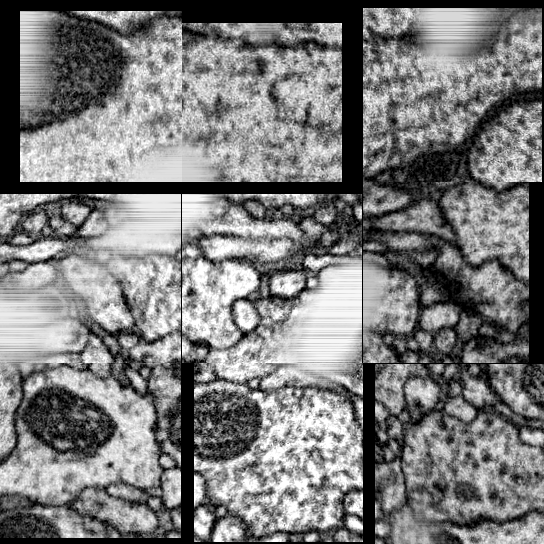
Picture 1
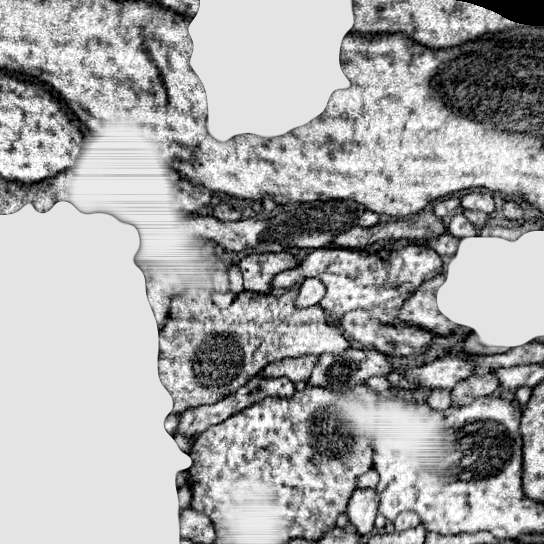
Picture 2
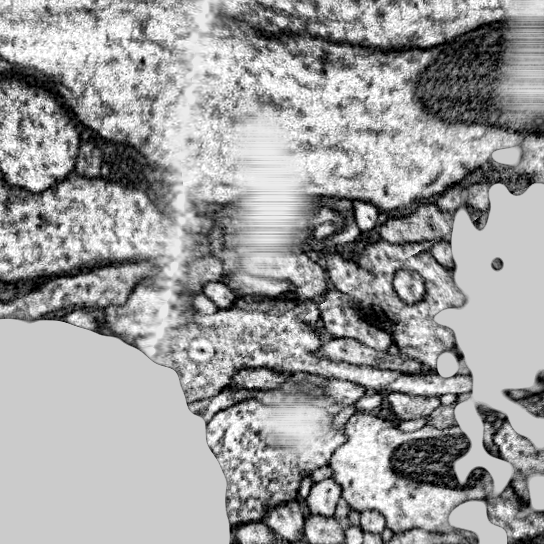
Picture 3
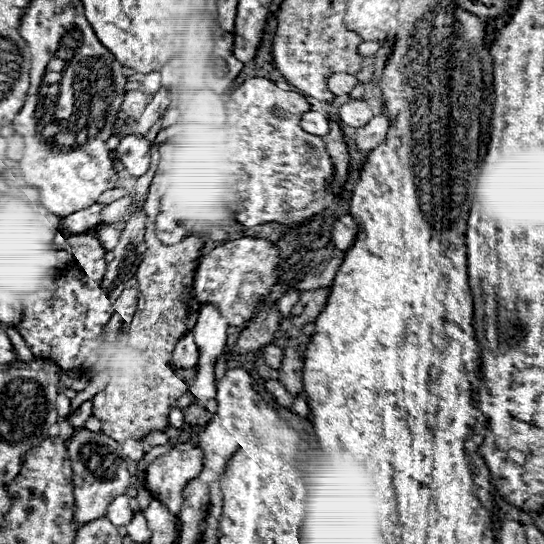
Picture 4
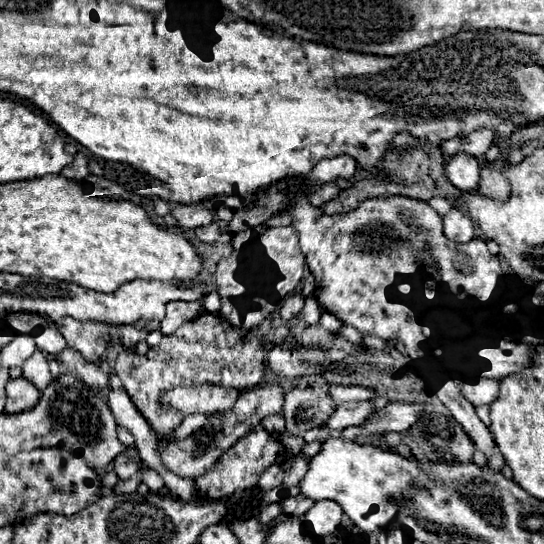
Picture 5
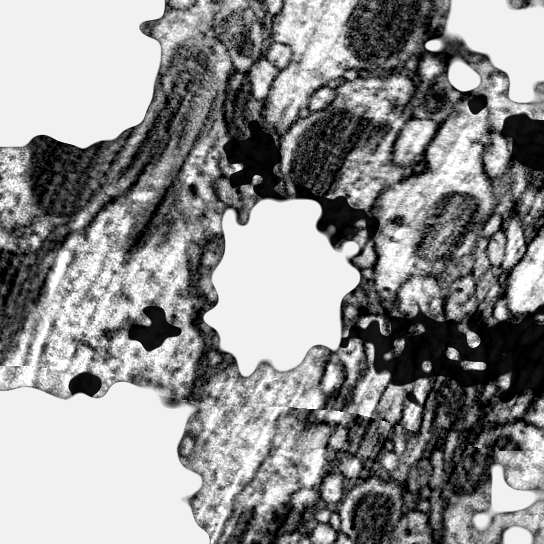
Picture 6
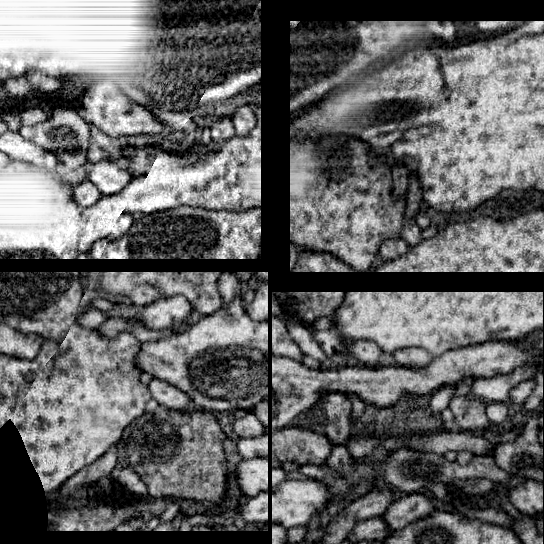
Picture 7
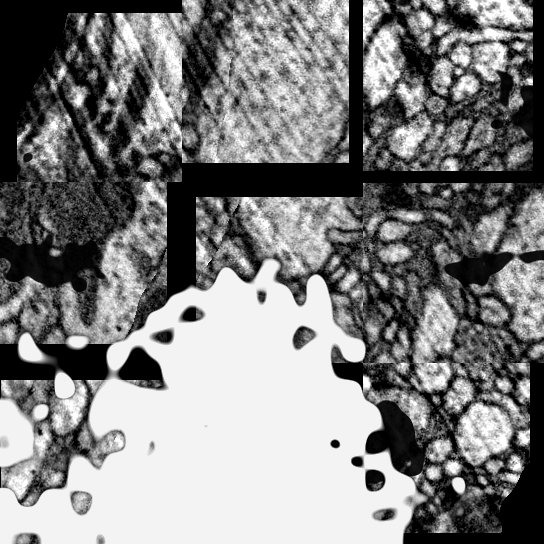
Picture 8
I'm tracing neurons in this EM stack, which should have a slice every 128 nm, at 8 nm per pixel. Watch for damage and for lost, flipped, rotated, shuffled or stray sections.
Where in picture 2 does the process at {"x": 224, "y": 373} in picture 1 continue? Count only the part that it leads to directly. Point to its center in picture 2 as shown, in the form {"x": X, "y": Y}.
{"x": 300, "y": 368}

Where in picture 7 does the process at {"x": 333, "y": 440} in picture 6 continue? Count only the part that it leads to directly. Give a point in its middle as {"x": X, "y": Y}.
{"x": 470, "y": 415}

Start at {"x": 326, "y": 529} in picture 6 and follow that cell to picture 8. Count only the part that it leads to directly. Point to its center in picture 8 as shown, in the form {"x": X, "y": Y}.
{"x": 461, "y": 54}

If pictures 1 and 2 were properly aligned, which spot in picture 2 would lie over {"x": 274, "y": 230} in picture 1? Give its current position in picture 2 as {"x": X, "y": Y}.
{"x": 282, "y": 225}

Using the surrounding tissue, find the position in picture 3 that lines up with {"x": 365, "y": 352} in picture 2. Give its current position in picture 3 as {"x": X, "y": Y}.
{"x": 365, "y": 373}

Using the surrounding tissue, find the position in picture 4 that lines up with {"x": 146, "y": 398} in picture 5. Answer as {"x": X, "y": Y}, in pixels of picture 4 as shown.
{"x": 126, "y": 407}

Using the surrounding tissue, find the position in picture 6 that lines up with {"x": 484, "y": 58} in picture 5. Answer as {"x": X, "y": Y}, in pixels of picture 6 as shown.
{"x": 182, "y": 41}

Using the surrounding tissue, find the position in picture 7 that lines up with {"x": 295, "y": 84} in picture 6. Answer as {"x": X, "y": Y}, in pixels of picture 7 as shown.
{"x": 100, "y": 217}

